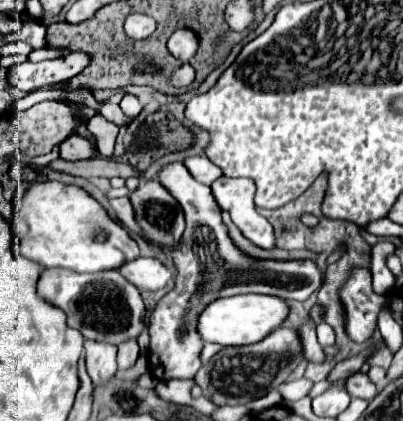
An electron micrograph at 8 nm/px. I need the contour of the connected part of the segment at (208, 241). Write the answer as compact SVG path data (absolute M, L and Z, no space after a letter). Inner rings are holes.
M181 163L167 165L161 171L159 181L171 191L171 195L183 207L187 229L181 241L173 249L163 251L167 257L173 259L177 277L175 277L175 287L157 301L149 319L151 323L149 371L159 381L193 379L201 367L201 347L203 347L203 339L201 335L197 335L197 319L211 301L215 301L221 295L227 295L227 291L223 291L223 287L227 287L227 275L231 283L229 295L235 295L239 291L265 293L265 295L277 295L281 299L299 299L299 301L305 301L309 299L311 293L319 291L319 287L323 287L325 275L311 259L275 261L275 259L253 259L245 255L229 237L227 227L221 221L221 207L213 199L211 189L199 183L197 179L193 179L193 175L185 169L185 165ZM217 279L223 281L219 283Z

